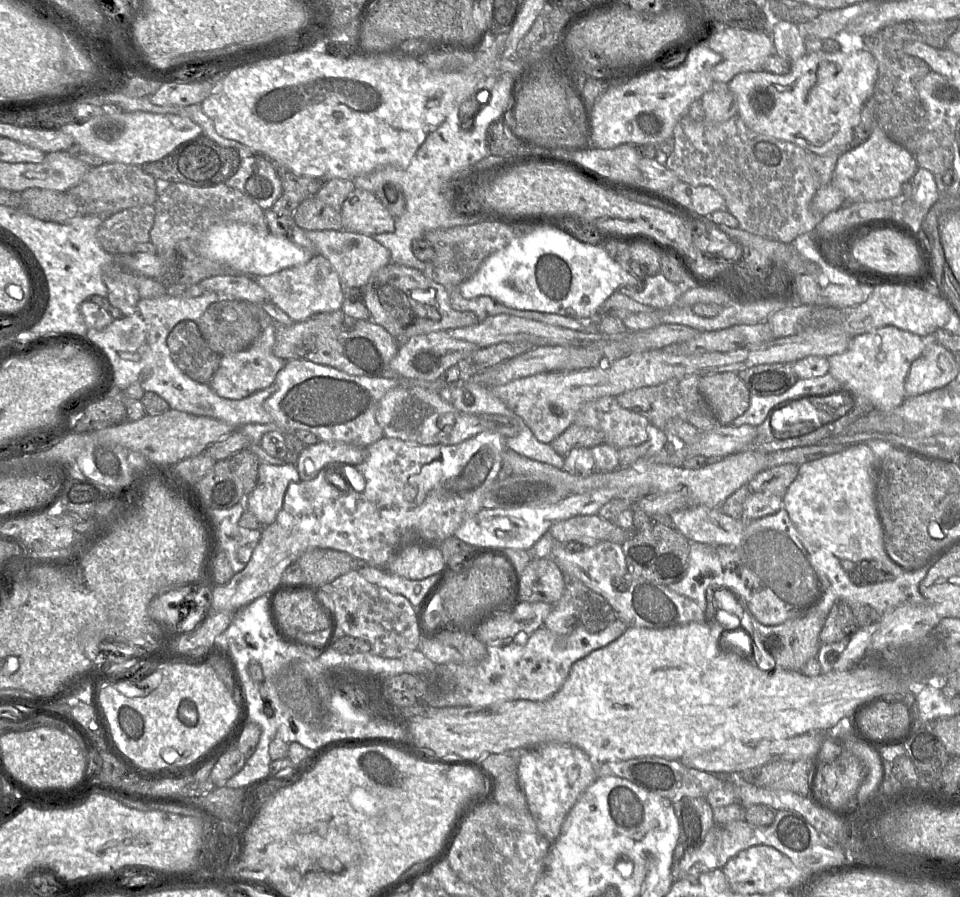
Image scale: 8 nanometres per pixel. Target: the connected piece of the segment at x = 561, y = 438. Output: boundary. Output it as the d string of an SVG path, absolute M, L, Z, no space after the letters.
M570 425L555 438L550 446L560 456L565 457L573 448L593 448L604 442L603 434L590 427Z

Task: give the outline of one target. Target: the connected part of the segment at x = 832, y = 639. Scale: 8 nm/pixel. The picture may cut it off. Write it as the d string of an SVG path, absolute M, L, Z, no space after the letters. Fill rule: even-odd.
M838 600L825 618L820 633L821 644L832 644L844 640L859 628L878 622L881 616L869 605L849 605L845 601Z

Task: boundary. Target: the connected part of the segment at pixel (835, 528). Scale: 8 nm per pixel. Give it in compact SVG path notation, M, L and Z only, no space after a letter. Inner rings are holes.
M854 444L840 452L807 461L799 465L796 479L784 494L783 508L797 530L812 545L831 552L839 560L855 563L862 560L879 561L897 577L904 569L885 550L883 528L876 506L876 474L879 465L878 458L866 444Z

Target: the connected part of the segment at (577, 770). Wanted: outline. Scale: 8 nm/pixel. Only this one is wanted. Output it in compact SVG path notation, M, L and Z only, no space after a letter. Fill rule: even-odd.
M549 743L520 752L518 777L524 788L528 810L538 830L552 844L562 824L581 794L597 779L588 755L570 744Z

